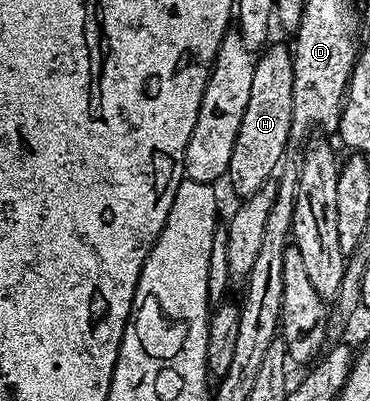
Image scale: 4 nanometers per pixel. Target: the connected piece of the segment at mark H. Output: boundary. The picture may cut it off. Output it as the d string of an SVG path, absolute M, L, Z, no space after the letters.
M269 43L255 57L256 65L254 66L254 83L250 86L250 102L246 105L246 110L242 114L242 126L238 130L238 139L234 141L234 154L230 154L230 166L226 177L227 183L232 183L232 188L237 192L237 197L243 198L254 194L258 190L262 190L262 186L269 183L277 175L278 169L281 167L282 161L285 159L284 151L290 148L288 139L290 138L290 122L292 121L292 107L294 106L294 66L292 65L292 48L289 45Z

